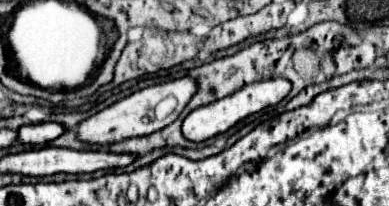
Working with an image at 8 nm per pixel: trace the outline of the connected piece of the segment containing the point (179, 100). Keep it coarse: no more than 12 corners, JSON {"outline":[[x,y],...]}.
{"outline":[[190,77],[140,89],[78,123],[88,145],[168,127],[194,93]]}

